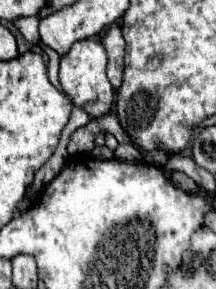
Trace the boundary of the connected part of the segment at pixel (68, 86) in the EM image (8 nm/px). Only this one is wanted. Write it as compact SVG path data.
M79 40L71 46L71 50L61 58L59 82L63 86L63 92L73 100L73 104L83 108L93 118L109 114L115 102L115 90L107 78L107 52L97 40Z

